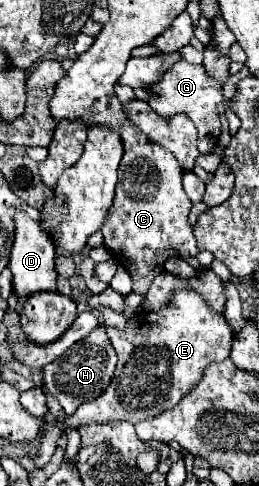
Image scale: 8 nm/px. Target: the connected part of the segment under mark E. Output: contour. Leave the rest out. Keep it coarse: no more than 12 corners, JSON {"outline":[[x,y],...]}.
{"outline":[[193,290],[107,328],[115,376],[45,424],[35,464],[65,428],[171,410],[229,356],[233,332]]}

